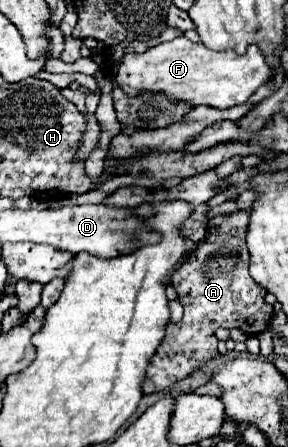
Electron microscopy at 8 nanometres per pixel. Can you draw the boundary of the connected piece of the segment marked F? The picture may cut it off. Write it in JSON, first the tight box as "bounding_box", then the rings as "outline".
{"bounding_box":[116,36,272,108],"outline":[[[178,36],[170,42],[148,48],[142,54],[124,56],[118,66],[116,82],[120,88],[134,96],[140,90],[166,92],[172,100],[186,100],[194,106],[206,104],[214,108],[230,108],[244,104],[262,84],[272,76],[272,66],[266,64],[264,52],[256,44],[250,44],[244,56],[238,56],[232,50],[216,52],[206,48],[200,42],[192,42],[186,36]]]}

